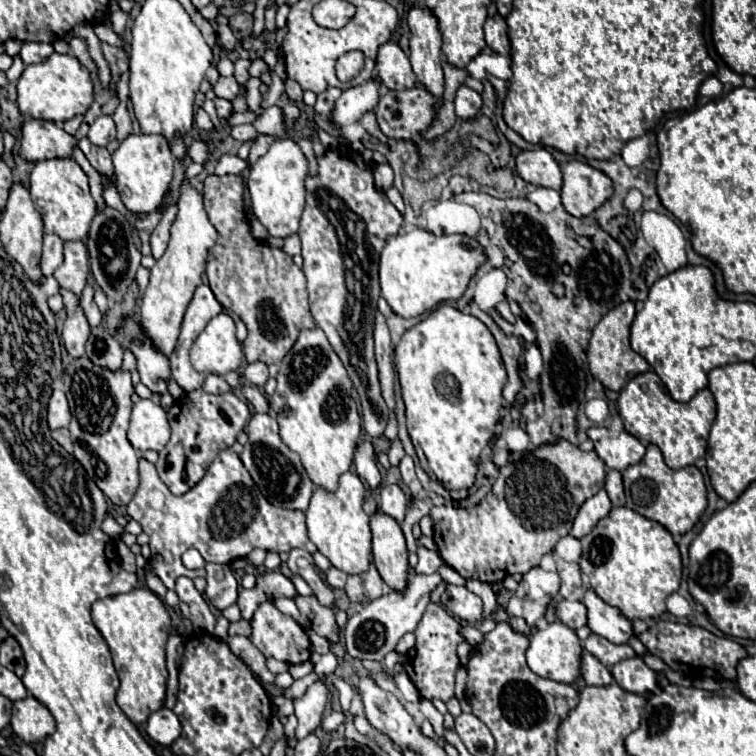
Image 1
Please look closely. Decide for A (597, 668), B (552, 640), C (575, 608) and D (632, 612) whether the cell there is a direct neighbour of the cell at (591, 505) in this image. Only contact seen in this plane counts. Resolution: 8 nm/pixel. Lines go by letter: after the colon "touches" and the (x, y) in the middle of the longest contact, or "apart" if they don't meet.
A: apart
B: apart
C: apart
D: touches (596, 523)

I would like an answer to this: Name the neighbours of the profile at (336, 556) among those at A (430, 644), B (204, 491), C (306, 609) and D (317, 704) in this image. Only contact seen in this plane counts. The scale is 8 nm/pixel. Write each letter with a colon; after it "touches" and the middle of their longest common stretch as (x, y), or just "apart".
A: apart
B: touches (308, 535)
C: apart
D: apart

